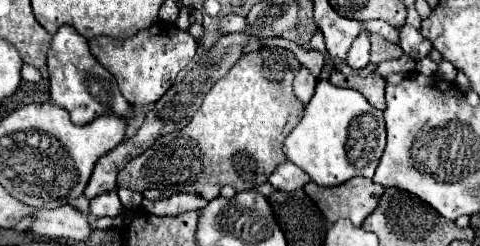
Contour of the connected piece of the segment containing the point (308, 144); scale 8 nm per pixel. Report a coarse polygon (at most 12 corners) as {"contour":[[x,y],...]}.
{"contour":[[319,80],[283,142],[319,186],[373,178],[383,112]]}

